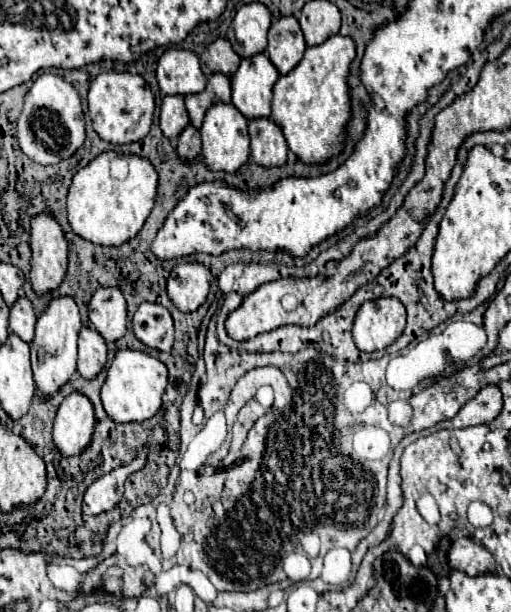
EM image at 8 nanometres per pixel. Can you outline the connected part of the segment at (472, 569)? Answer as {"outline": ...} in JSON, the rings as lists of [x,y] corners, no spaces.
{"outline":[[[471,537],[455,539],[449,549],[449,565],[467,575],[485,575],[495,573],[493,555]]]}

